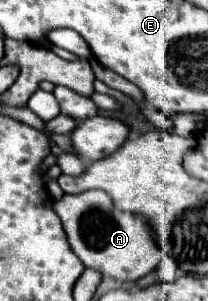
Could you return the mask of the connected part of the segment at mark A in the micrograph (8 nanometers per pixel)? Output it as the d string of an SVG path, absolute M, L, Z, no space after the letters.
M84 191L80 195L64 195L60 201L52 203L52 209L62 219L70 247L80 257L84 267L94 269L102 273L104 277L112 277L118 281L138 281L140 277L152 273L162 259L162 251L158 249L158 245L154 245L154 235L150 233L150 229L146 229L146 221L138 221L138 217L130 213L118 213L110 197L106 197L106 193L102 191Z

